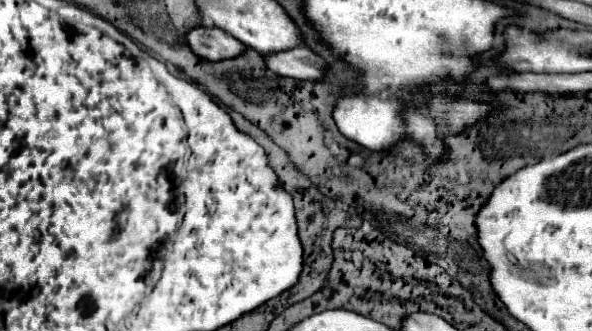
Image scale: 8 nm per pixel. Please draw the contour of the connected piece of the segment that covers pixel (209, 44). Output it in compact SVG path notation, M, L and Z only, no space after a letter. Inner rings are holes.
M195 27L187 33L187 43L199 57L209 61L239 57L247 49L239 39L227 35L219 27Z

